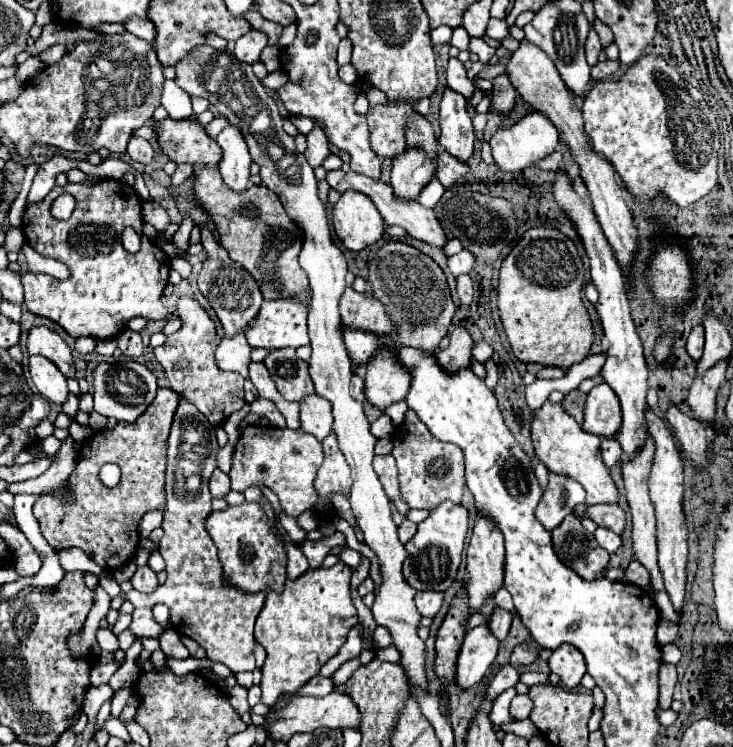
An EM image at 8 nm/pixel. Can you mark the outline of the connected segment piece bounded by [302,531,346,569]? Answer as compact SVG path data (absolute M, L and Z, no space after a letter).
M336 531L332 537L324 537L324 539L318 539L318 541L304 541L302 543L302 553L306 555L310 567L318 569L318 567L322 567L322 561L326 559L326 555L334 547L344 547L344 545L346 545L344 535Z

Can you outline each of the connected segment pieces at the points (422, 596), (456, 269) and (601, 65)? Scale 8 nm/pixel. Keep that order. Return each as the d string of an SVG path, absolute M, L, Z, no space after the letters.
M418 591L416 593L416 607L424 617L434 617L444 601L444 593L440 591Z
M460 251L452 257L448 257L448 269L452 271L452 275L460 275L460 273L470 273L474 269L474 255L470 251Z
M598 61L594 67L592 67L592 79L596 79L596 81L600 81L600 79L606 79L606 77L610 77L616 69L620 67L620 61Z

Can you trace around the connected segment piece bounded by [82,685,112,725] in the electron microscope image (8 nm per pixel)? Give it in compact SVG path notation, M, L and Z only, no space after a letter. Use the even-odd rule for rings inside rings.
M108 685L100 687L100 689L88 689L86 691L86 697L84 697L84 705L82 705L82 711L88 715L88 720L93 725L96 725L96 715L98 715L98 709L102 707L104 701L108 701L112 697L112 689Z

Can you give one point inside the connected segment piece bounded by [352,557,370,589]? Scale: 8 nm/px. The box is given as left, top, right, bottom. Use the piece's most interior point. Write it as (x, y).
(360, 573)

